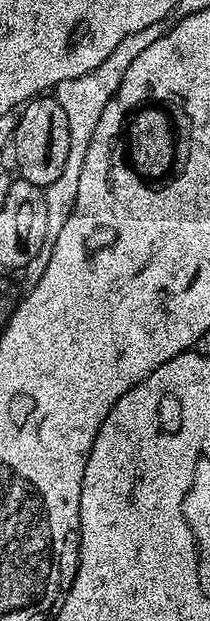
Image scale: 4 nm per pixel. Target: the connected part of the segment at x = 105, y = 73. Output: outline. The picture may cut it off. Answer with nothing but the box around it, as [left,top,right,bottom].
[41,20,170,258]

